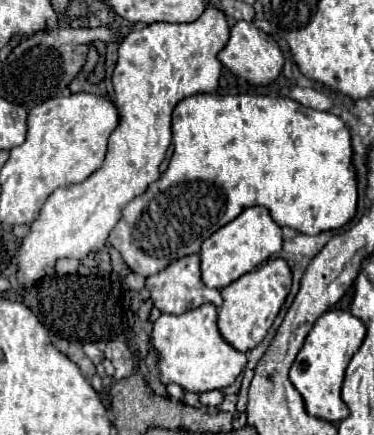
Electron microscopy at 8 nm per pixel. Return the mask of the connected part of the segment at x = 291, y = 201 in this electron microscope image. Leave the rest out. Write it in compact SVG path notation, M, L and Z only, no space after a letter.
M199 93L199 95L191 95L185 97L183 101L177 103L175 111L173 111L173 157L169 161L167 171L161 175L161 179L157 183L153 183L149 187L149 191L145 191L145 195L137 197L135 201L131 201L125 209L123 209L123 217L121 221L113 227L111 235L109 235L109 243L123 255L125 263L129 265L129 269L133 273L139 273L143 277L155 275L161 269L165 269L169 263L191 255L191 253L199 253L201 243L213 235L217 229L221 229L223 225L227 225L229 221L233 221L243 209L253 207L253 205L263 205L269 209L271 217L275 219L277 225L281 227L291 227L299 233L305 235L319 235L323 231L331 231L331 229L339 229L343 225L347 225L355 213L357 213L357 171L353 167L353 145L351 145L351 131L345 125L345 121L333 113L323 113L323 111L315 111L311 107L305 107L293 99L287 97L267 97L267 95L207 95L207 93Z

